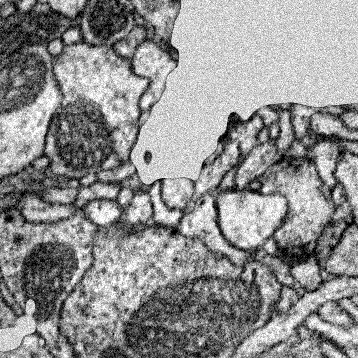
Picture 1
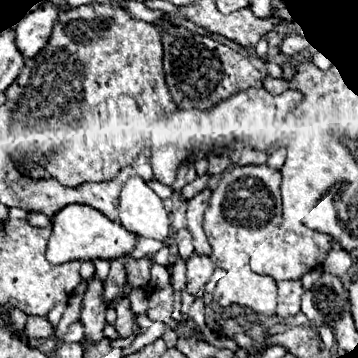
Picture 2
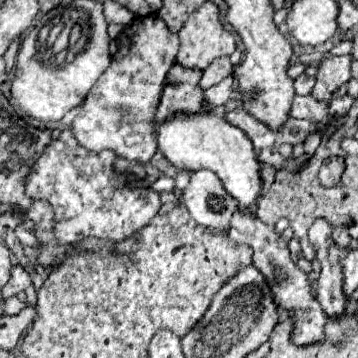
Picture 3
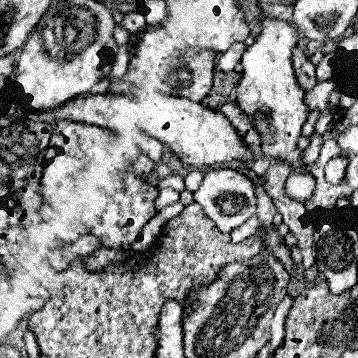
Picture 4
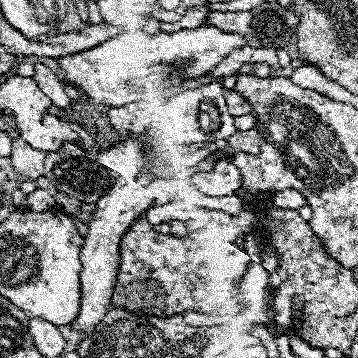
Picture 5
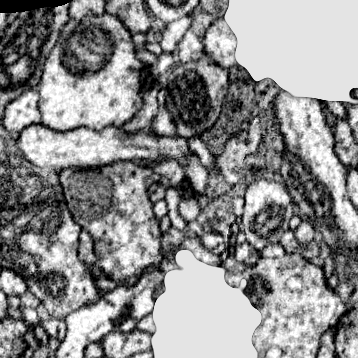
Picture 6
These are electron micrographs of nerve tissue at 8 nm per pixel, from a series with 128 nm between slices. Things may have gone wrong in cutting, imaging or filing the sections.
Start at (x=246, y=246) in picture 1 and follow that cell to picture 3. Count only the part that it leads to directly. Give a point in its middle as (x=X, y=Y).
(x=192, y=142)

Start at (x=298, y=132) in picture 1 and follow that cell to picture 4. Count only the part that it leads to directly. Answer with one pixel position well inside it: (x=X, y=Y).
(x=305, y=71)

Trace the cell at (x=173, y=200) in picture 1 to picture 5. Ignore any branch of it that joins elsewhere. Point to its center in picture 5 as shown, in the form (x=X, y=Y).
(x=194, y=116)

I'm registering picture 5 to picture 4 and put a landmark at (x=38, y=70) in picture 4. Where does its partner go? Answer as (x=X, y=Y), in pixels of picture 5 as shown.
(x=54, y=306)

